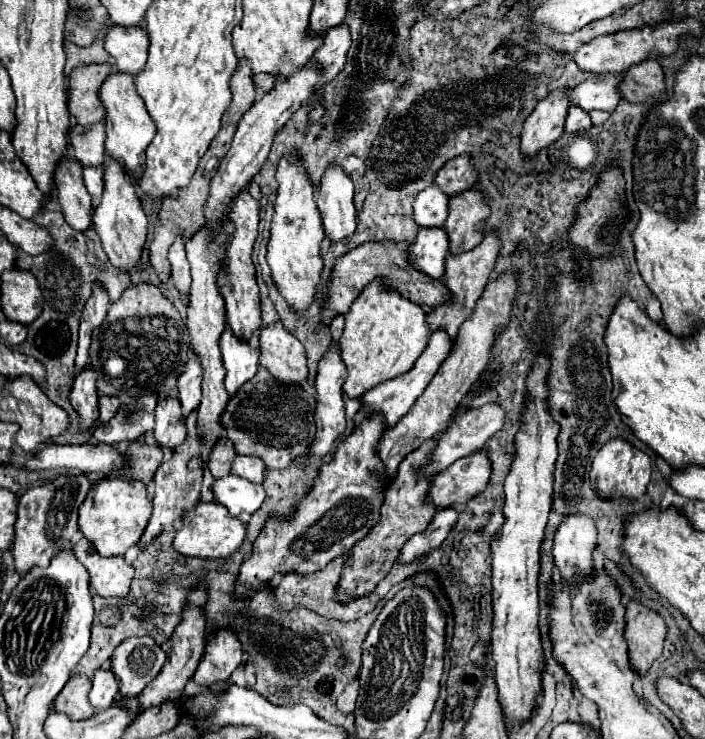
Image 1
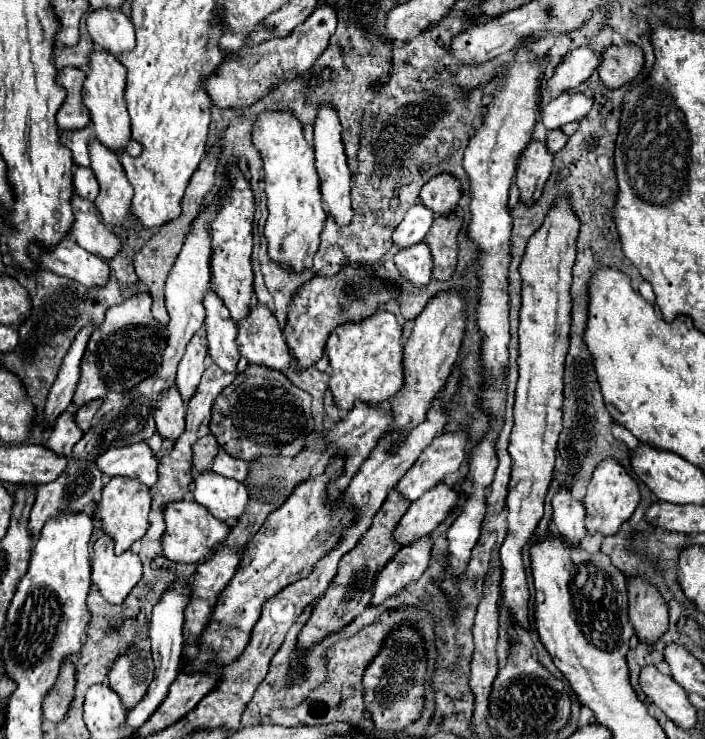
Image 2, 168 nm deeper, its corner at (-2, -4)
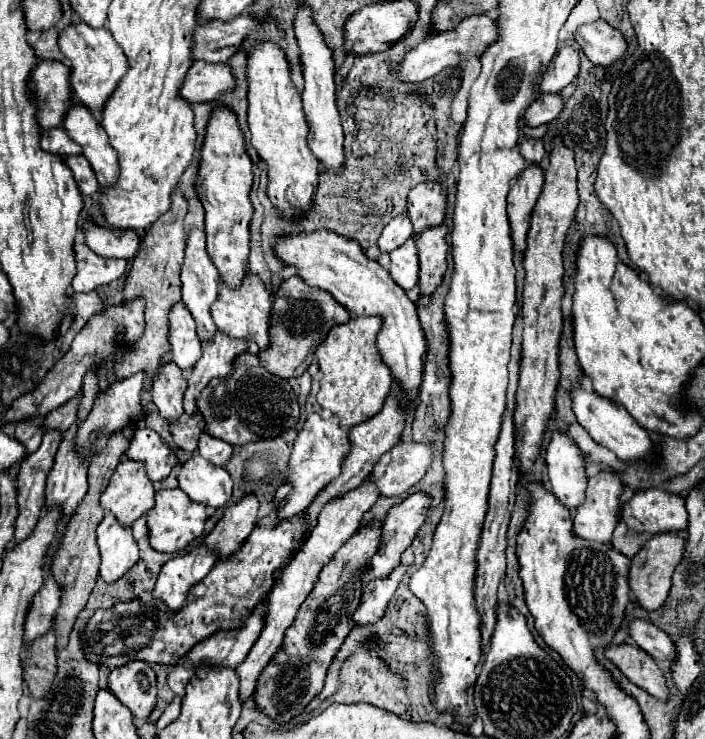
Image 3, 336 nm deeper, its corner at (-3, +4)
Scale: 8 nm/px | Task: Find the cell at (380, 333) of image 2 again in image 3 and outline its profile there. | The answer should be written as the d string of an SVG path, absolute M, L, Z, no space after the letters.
M350 318L346 324L334 326L326 340L316 348L314 358L322 372L318 404L332 410L338 416L342 428L352 428L374 414L384 406L384 400L392 388L390 368L380 360L376 348L376 336L382 326L382 318Z

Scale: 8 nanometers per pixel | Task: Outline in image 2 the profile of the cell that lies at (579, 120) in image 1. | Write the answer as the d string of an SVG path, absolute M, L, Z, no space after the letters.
M557 128L557 130L547 130L545 132L545 142L547 142L547 146L549 146L549 152L559 152L561 148L565 148L565 144L567 144L567 140L569 140L569 136L561 130L561 128Z

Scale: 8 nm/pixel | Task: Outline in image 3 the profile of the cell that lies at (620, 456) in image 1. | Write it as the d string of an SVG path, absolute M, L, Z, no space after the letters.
M608 470L588 478L586 500L576 508L574 516L574 536L608 544L618 524L618 496L624 492L622 488L624 486L618 476Z

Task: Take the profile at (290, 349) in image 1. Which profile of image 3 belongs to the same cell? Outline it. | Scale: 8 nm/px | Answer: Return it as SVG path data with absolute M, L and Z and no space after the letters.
M248 274L242 280L242 286L238 290L226 286L224 282L220 282L218 288L218 298L212 304L212 320L218 326L218 330L226 332L232 338L238 340L254 340L260 350L268 348L270 340L268 340L268 320L270 320L270 292L266 290L264 282L260 280L260 276L256 274Z

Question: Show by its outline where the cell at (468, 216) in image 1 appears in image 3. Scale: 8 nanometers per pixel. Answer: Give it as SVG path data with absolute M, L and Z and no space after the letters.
M436 226L430 228L430 232L422 232L416 240L418 258L420 258L420 274L418 274L418 286L422 296L430 296L442 282L442 276L446 272L446 234L448 228Z

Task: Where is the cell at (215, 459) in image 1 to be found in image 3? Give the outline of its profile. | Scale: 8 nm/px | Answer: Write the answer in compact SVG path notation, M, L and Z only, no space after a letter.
M194 412L186 422L182 420L172 420L170 422L170 434L174 438L174 444L186 452L196 452L198 446L198 436L204 432L204 418L200 412Z

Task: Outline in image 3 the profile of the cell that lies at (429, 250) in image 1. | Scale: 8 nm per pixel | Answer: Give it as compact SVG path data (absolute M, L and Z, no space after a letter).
M406 240L402 248L390 252L390 276L404 290L418 286L418 250L414 240Z

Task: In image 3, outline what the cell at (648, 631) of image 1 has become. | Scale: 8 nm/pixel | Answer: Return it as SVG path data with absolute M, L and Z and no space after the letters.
M666 532L666 534L656 534L652 536L642 550L632 558L630 564L630 590L634 594L634 598L638 600L638 604L646 610L658 610L666 598L668 598L668 590L670 590L670 578L674 568L680 564L684 554L684 538L680 538L678 534Z

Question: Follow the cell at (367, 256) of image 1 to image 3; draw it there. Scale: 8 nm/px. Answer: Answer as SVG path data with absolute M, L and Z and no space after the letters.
M298 276L284 280L276 292L270 314L270 348L260 350L260 364L278 378L290 380L302 376L314 362L314 350L326 338L332 326L344 324L350 314L328 292L306 286Z

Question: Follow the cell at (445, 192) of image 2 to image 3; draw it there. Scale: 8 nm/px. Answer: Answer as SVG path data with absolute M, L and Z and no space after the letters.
M424 182L410 190L408 194L408 216L414 224L414 238L434 226L444 222L446 192L438 182Z

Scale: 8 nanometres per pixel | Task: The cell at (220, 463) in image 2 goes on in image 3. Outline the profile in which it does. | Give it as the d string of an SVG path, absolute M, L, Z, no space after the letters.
M204 432L198 438L198 452L200 452L202 458L210 460L212 464L224 466L232 456L232 446L228 442L224 442L224 440L218 440L218 438Z

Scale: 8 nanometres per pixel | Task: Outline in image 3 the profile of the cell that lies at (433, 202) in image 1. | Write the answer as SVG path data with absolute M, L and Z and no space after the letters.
M400 214L394 220L390 220L382 230L378 238L378 248L380 252L392 252L394 248L402 246L410 236L412 236L412 224L406 214Z

